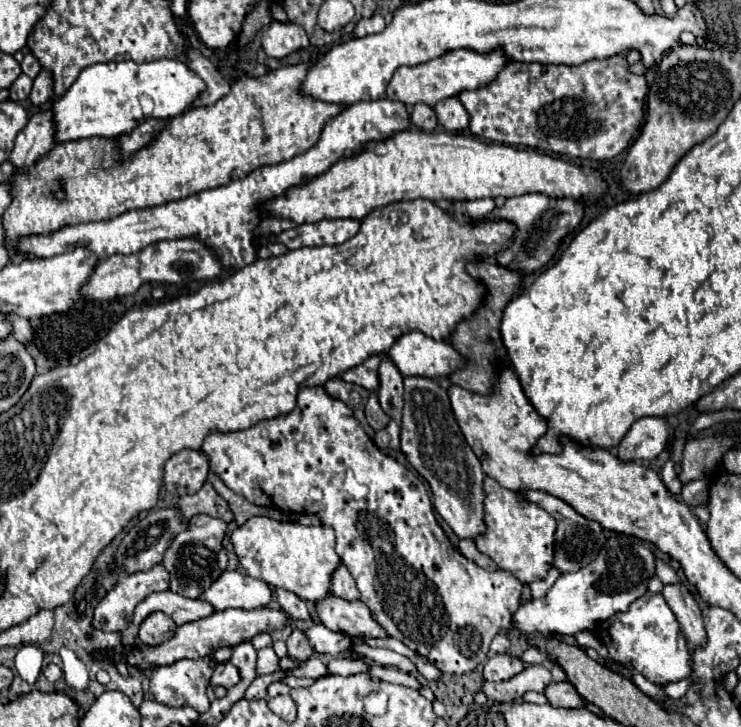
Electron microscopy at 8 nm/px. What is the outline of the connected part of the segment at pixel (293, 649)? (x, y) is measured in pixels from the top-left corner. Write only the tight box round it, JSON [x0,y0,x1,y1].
[286,629,314,661]

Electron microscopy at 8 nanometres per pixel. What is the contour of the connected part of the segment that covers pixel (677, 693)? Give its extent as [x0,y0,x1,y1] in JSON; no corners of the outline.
[664,679,694,699]

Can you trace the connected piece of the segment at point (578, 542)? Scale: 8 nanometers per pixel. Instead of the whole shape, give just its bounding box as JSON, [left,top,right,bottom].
[524,491,606,573]

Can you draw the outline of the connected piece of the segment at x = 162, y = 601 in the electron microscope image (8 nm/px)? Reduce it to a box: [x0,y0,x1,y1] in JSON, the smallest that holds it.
[132,591,216,625]

